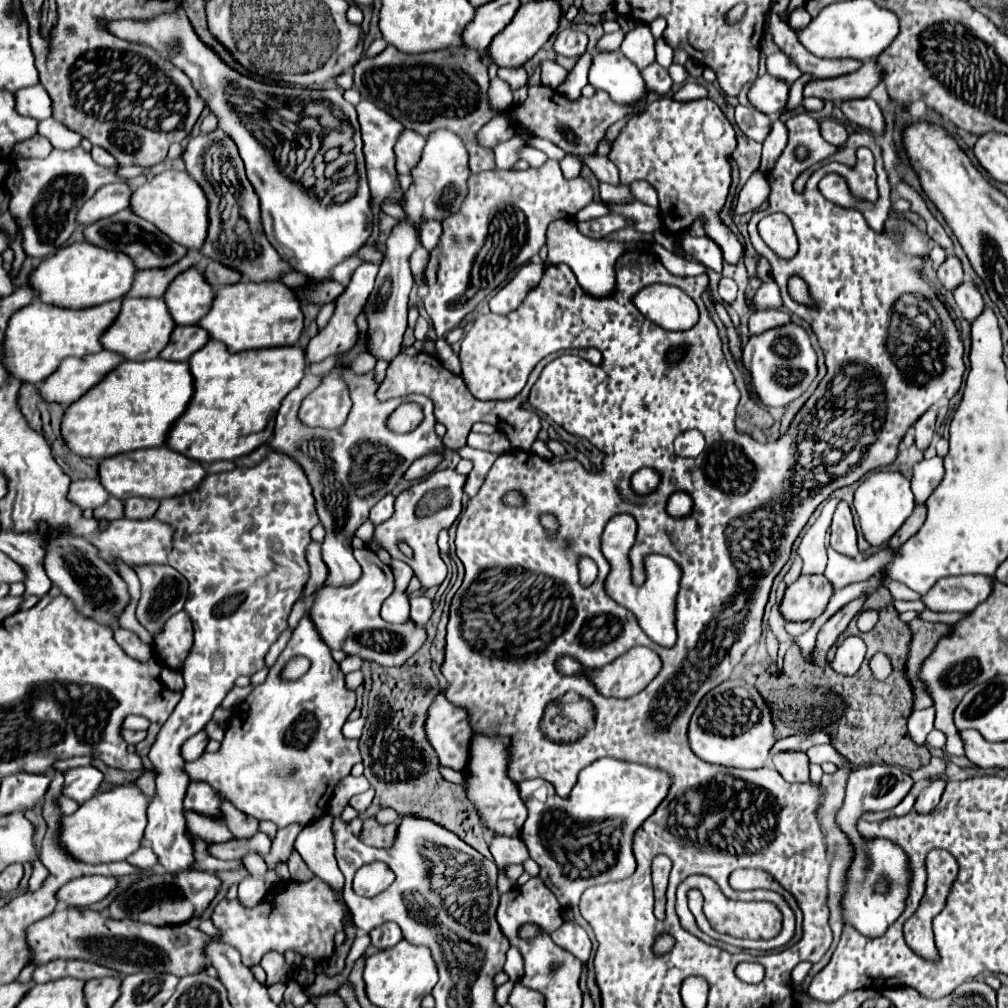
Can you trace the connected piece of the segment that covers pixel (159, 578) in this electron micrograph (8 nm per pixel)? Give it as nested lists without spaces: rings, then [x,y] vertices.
[[[152,565],[152,567],[136,567],[134,569],[140,585],[142,585],[142,597],[136,607],[136,619],[142,627],[150,631],[150,635],[158,635],[164,629],[164,623],[178,611],[182,611],[186,597],[188,597],[188,583],[186,579],[174,571],[170,565]]]

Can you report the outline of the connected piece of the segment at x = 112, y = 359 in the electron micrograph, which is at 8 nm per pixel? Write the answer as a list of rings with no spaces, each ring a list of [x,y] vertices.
[[[100,351],[88,357],[66,357],[38,387],[38,393],[48,403],[70,405],[122,361],[124,359],[112,351]]]

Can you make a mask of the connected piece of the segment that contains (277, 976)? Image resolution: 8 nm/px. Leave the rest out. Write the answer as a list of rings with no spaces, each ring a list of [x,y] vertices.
[[[268,953],[264,959],[262,959],[262,969],[266,971],[268,975],[268,985],[276,983],[276,981],[286,981],[292,977],[292,967],[284,961],[284,957],[280,953]]]

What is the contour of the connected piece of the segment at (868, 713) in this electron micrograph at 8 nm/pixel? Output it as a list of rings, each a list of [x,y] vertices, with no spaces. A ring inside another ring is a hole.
[[[886,587],[876,591],[864,607],[878,607],[880,619],[876,627],[868,633],[862,633],[856,627],[856,621],[848,625],[848,629],[840,635],[846,639],[848,635],[858,635],[864,639],[868,651],[860,671],[854,677],[840,675],[830,669],[830,665],[814,665],[812,653],[802,655],[798,643],[792,643],[784,657],[784,669],[780,675],[760,673],[756,679],[756,689],[770,705],[770,715],[774,723],[776,739],[790,735],[808,735],[812,731],[822,731],[832,737],[832,745],[846,755],[854,765],[872,765],[872,763],[888,763],[898,765],[902,769],[914,771],[924,767],[930,761],[930,753],[924,747],[918,747],[908,731],[906,721],[912,713],[912,689],[904,679],[904,655],[908,651],[908,627],[898,621],[898,613],[892,607],[892,595]],[[876,651],[882,651],[892,661],[892,675],[884,681],[878,681],[868,661]]]

